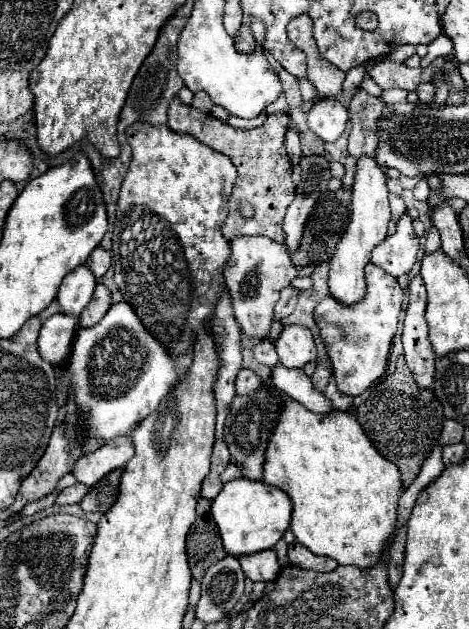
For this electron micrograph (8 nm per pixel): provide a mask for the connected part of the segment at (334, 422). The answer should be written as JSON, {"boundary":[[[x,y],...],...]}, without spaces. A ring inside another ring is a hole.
{"boundary":[[[267,377],[263,387],[279,401],[279,417],[271,431],[271,441],[267,443],[265,463],[263,463],[263,481],[285,491],[293,503],[291,529],[295,539],[303,543],[309,551],[317,555],[327,555],[341,565],[371,567],[381,559],[387,541],[395,533],[397,523],[397,501],[403,489],[399,469],[381,457],[371,445],[369,437],[363,433],[361,425],[349,411],[331,411],[327,415],[315,415],[307,411],[301,403],[295,403],[291,397],[281,395],[275,389],[273,379]]]}

